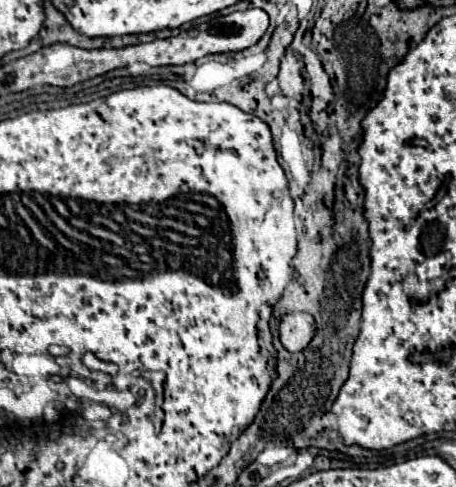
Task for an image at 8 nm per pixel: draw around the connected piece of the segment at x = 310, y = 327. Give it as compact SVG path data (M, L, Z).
M290 312L280 322L280 340L288 352L304 350L314 338L314 318L310 314Z

